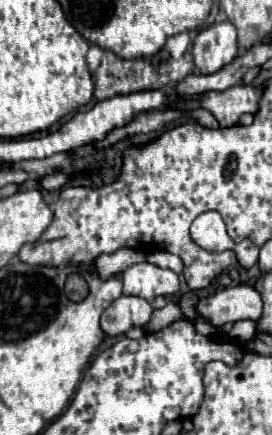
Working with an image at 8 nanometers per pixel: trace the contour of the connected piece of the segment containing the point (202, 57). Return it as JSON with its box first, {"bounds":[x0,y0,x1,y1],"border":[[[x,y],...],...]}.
{"bounds":[192,21,238,75],"border":[[[222,21],[202,29],[192,43],[192,55],[194,65],[204,75],[222,69],[238,55],[236,27],[230,21]]]}

